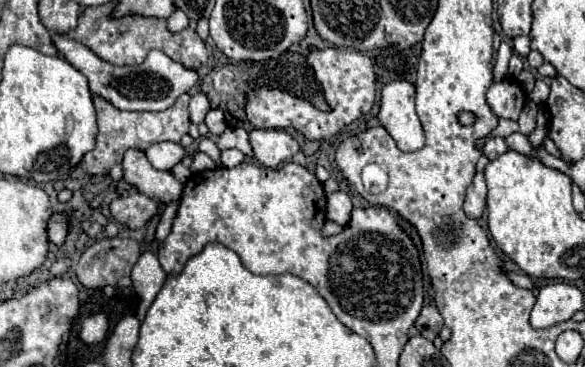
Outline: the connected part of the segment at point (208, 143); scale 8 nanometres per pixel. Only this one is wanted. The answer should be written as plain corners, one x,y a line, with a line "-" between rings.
200,138
196,152
204,152
204,154
208,154
208,156
220,166
220,150
218,150
218,146
214,144
214,140
210,140
210,138

